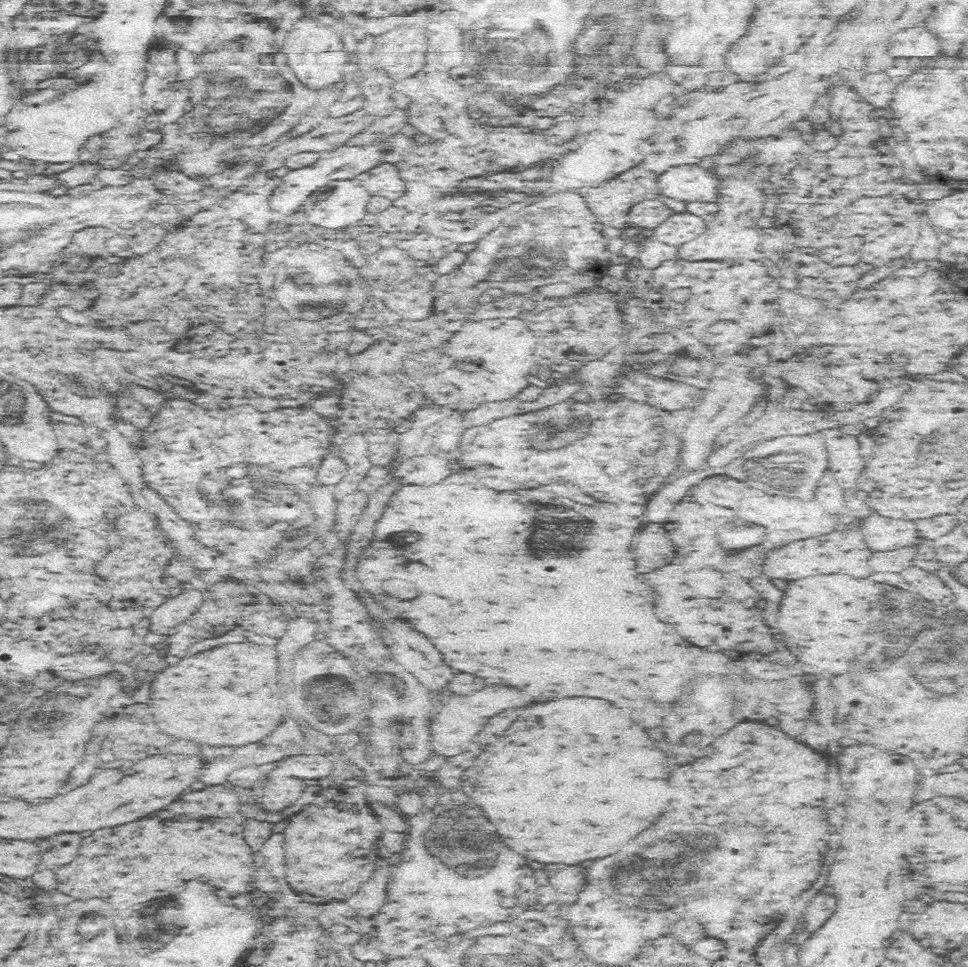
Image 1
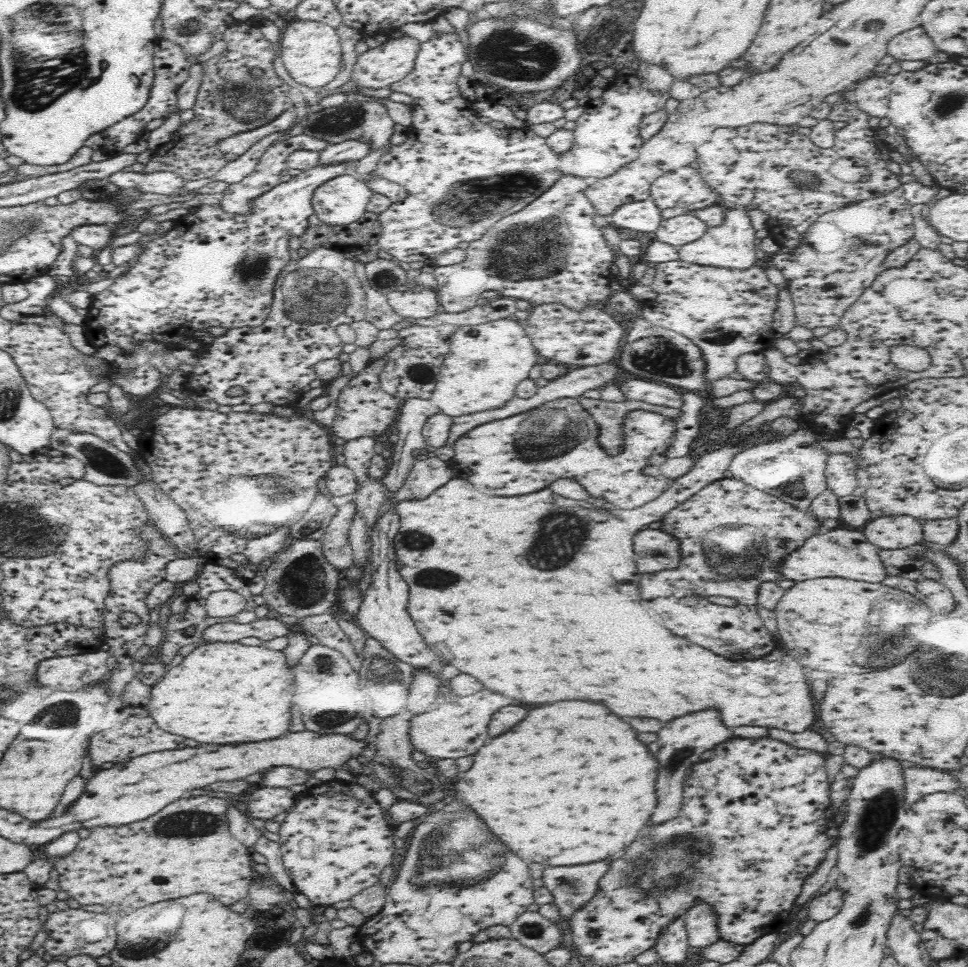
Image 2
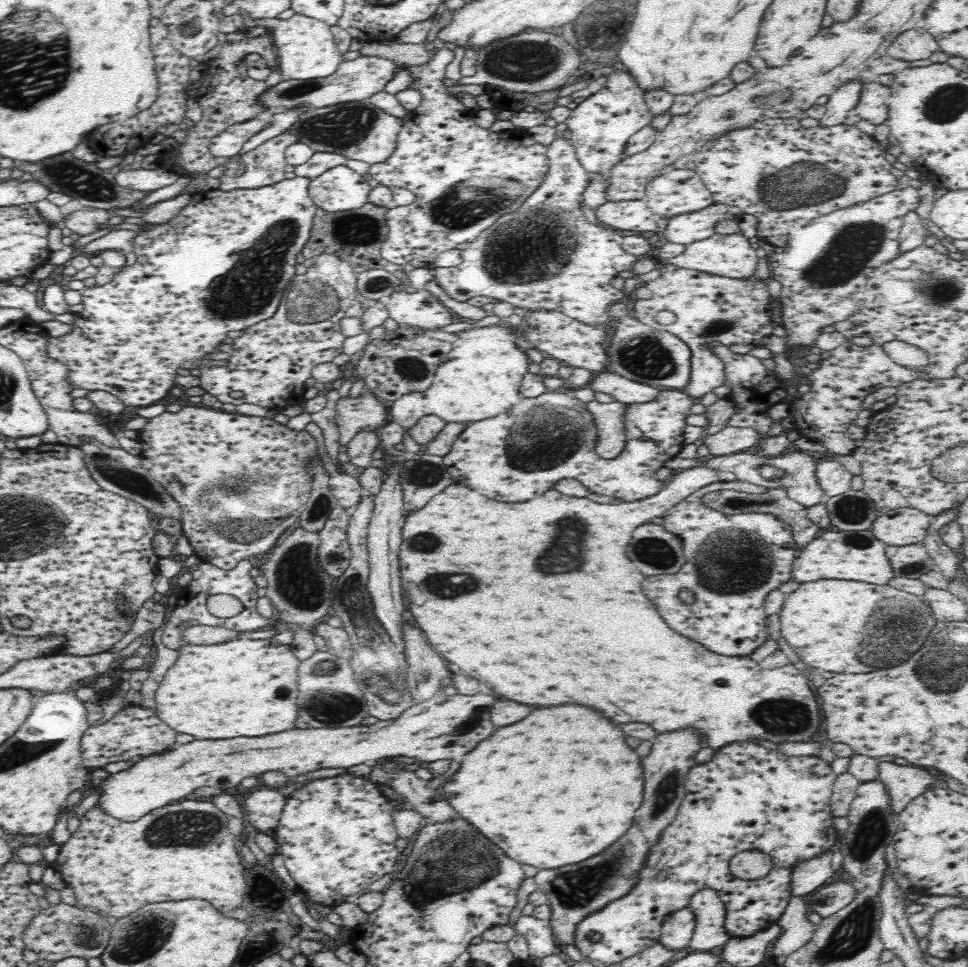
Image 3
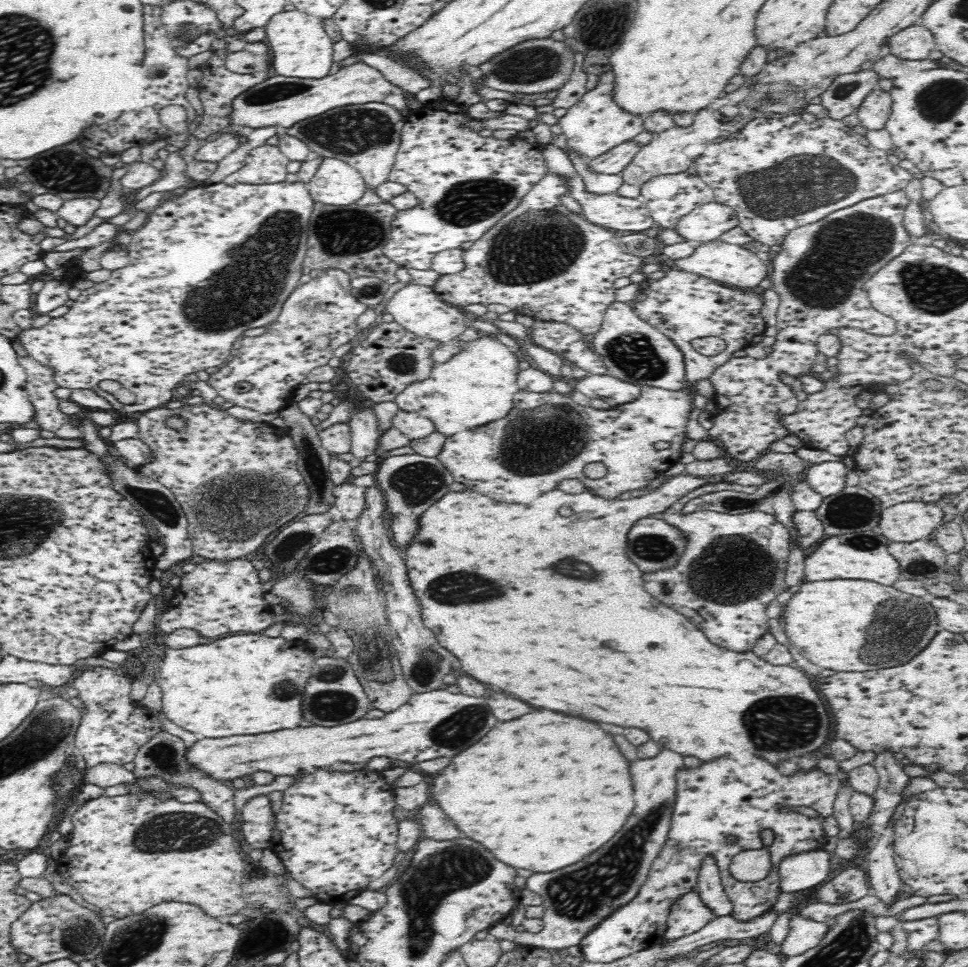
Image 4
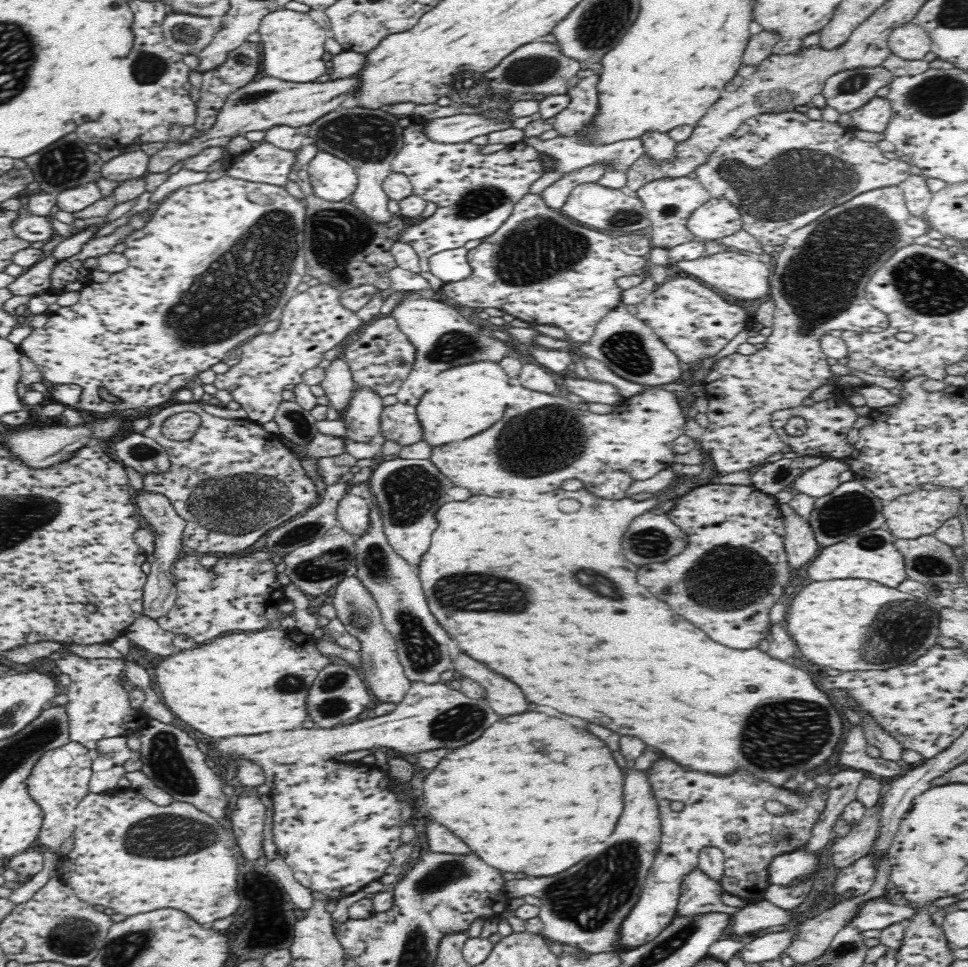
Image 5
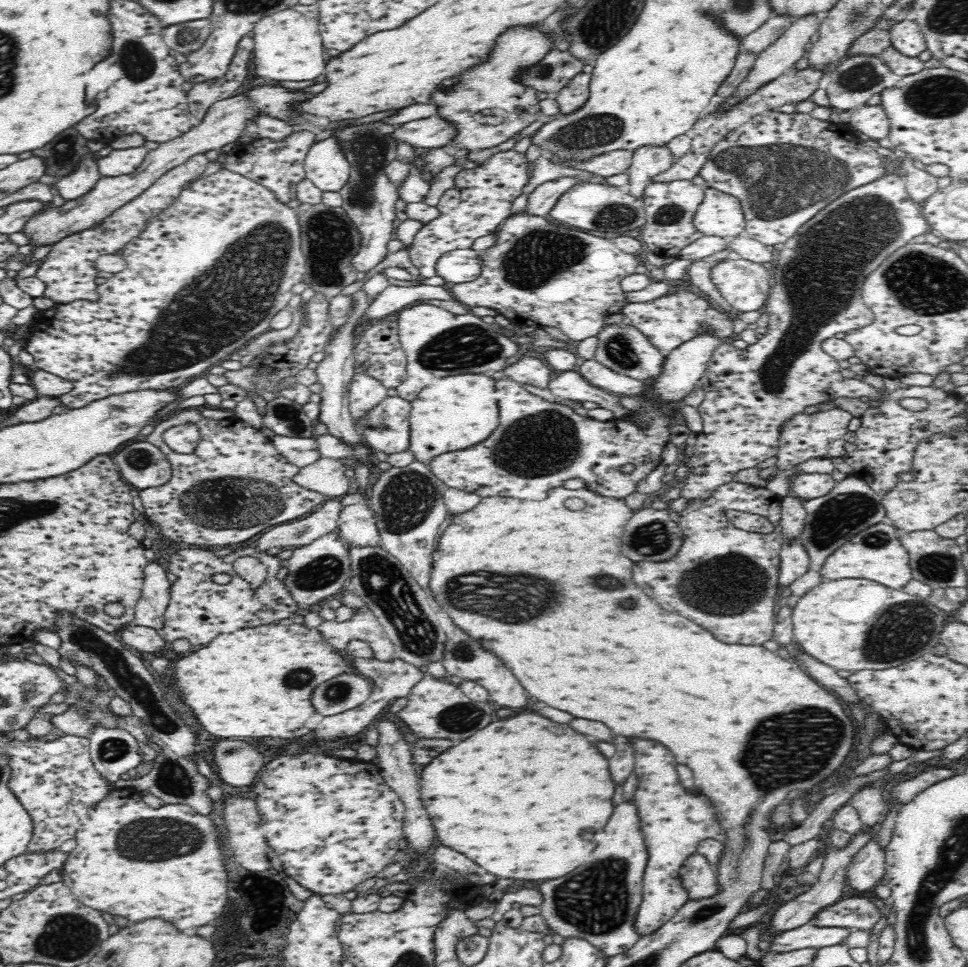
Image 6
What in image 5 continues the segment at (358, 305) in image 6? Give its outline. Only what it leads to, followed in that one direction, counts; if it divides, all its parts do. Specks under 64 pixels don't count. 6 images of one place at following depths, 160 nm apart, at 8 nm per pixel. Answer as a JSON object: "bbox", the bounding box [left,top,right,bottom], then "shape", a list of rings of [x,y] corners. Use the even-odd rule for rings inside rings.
{"bbox":[320,356,358,415],"shape":[[[341,356],[336,357],[325,369],[325,377],[320,385],[325,390],[332,408],[344,415],[344,410],[350,404],[353,392],[358,386],[354,382],[348,363]]]}

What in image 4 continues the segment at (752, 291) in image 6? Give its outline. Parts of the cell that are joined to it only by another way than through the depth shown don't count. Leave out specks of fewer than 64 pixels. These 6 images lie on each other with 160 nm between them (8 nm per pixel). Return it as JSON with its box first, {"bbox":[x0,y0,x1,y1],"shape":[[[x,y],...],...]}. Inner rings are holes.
{"bbox":[669,239,770,290],"shape":[[[720,239],[695,245],[695,250],[686,258],[676,258],[669,264],[676,265],[680,270],[686,270],[718,283],[738,289],[756,290],[762,278],[770,273],[769,263],[761,260],[749,245],[728,244]]]}

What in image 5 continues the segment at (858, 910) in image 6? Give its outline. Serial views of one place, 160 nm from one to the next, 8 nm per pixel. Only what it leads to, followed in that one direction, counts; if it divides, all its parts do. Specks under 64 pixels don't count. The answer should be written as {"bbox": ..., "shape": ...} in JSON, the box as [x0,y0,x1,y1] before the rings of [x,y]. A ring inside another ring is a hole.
{"bbox":[851,898,918,930],"shape":[[[888,898],[864,903],[851,924],[858,930],[882,930],[891,924],[907,923],[918,911],[909,904],[899,904]]]}

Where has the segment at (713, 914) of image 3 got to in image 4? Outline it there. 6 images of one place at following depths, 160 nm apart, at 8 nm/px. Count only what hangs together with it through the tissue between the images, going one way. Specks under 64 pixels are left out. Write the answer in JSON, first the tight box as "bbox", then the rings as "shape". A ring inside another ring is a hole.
{"bbox":[697,858,733,917],"shape":[[[704,858],[699,878],[697,880],[697,893],[702,903],[715,915],[715,917],[728,916],[732,913],[733,904],[722,886],[721,875],[714,860]]]}

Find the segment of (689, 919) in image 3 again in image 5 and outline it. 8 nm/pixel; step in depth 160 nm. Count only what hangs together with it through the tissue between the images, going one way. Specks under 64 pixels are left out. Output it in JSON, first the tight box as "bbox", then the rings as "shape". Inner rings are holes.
{"bbox":[676,869,740,917],"shape":[[[694,869],[682,881],[681,894],[676,917],[726,913],[735,914],[740,909],[723,904],[720,894],[724,890],[721,883],[708,878],[700,869]]]}

